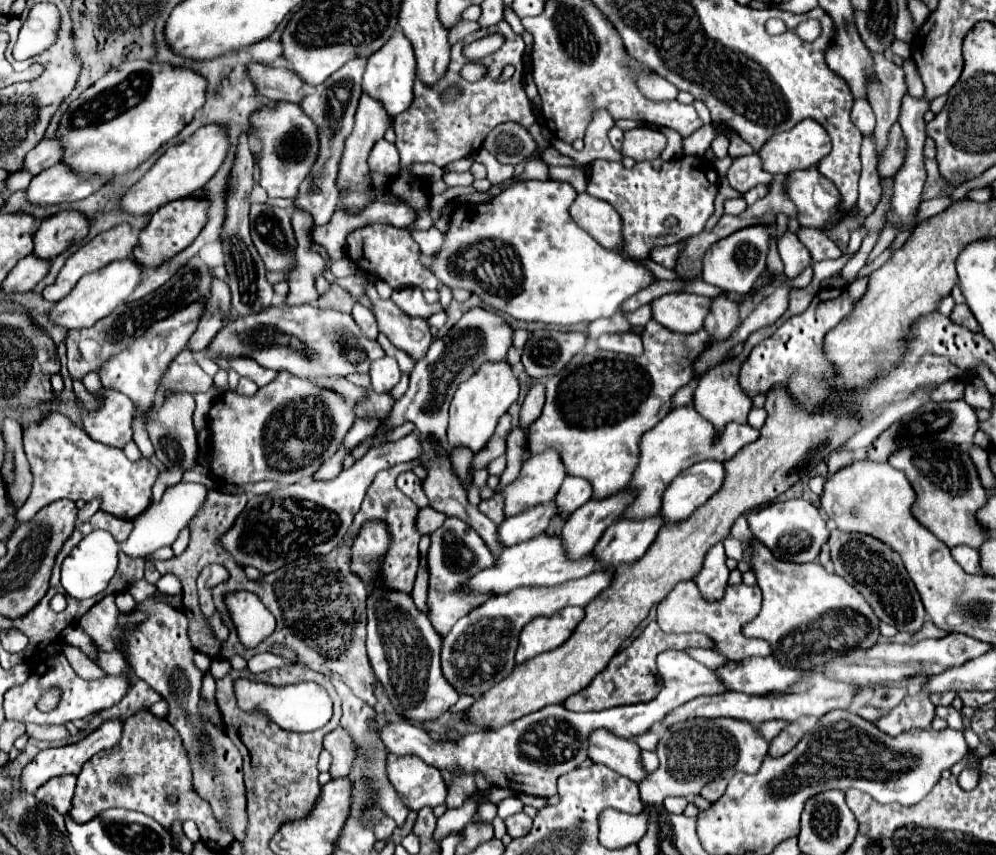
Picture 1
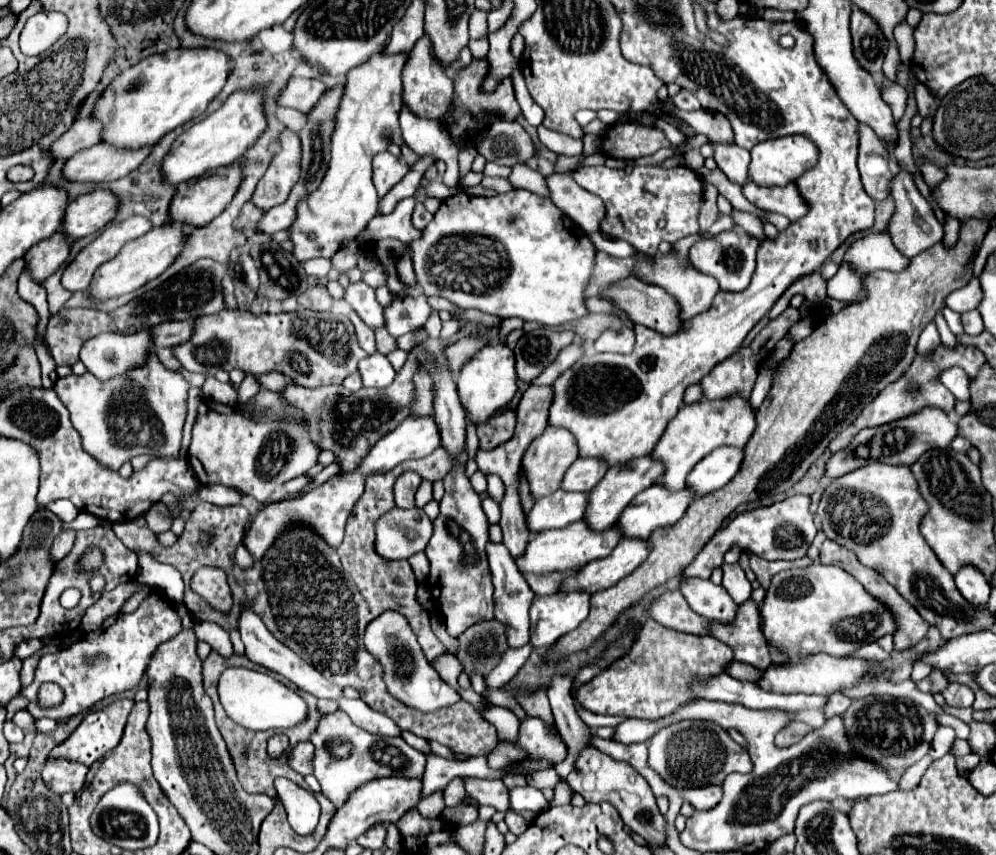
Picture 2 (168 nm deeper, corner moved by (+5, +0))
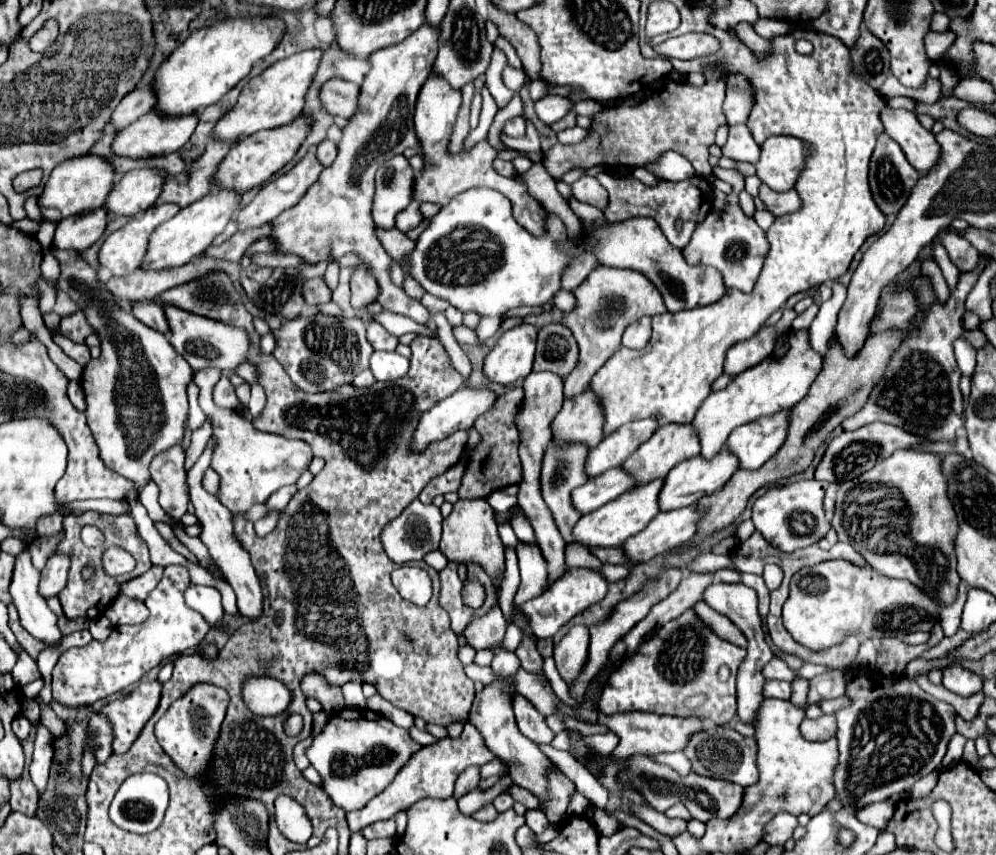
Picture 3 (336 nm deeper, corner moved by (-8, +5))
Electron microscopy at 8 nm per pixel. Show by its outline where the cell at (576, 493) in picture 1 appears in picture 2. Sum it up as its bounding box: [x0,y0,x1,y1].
[562,458,608,492]

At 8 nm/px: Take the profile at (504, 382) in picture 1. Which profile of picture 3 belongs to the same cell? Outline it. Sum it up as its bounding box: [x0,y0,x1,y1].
[485,323,537,385]

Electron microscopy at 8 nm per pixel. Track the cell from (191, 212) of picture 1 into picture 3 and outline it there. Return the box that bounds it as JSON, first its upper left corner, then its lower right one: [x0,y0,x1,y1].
[217,115,313,195]

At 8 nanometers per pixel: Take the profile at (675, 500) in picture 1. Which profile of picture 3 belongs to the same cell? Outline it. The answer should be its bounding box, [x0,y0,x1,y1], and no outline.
[727,409,791,469]

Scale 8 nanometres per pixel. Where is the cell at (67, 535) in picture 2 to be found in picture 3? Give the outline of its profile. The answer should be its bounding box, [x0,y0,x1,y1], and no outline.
[39,555,69,599]

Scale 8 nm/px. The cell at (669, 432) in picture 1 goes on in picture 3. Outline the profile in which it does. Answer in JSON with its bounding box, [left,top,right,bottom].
[693,331,823,459]

